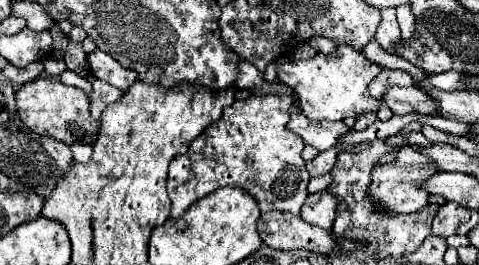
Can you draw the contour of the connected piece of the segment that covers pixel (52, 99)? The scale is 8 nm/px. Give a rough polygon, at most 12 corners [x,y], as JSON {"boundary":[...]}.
{"boundary":[[54,78],[16,92],[20,120],[64,144],[94,144],[90,96]]}

